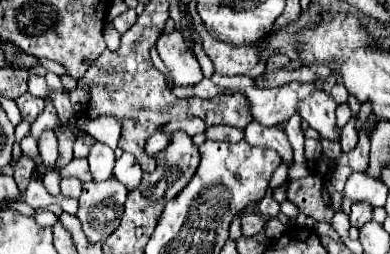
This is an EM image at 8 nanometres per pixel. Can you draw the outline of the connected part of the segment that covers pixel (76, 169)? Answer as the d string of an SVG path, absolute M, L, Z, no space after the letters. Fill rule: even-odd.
M79 158L79 160L71 160L63 170L61 170L61 176L63 178L69 178L69 176L75 176L79 178L81 182L87 182L91 180L91 174L89 174L89 164L87 164L87 158Z

